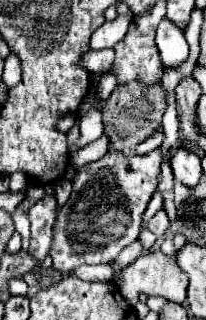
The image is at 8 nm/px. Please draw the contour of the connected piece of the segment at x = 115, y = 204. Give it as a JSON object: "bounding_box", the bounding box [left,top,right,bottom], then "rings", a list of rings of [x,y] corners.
{"bounding_box":[49,149,159,273],"rings":[[[159,149],[141,157],[127,157],[119,151],[109,151],[99,161],[81,167],[73,179],[73,193],[69,201],[59,207],[53,225],[53,243],[49,251],[53,269],[59,273],[71,273],[85,263],[111,263],[123,247],[131,245],[141,231],[143,213],[157,189],[159,167]]]}

